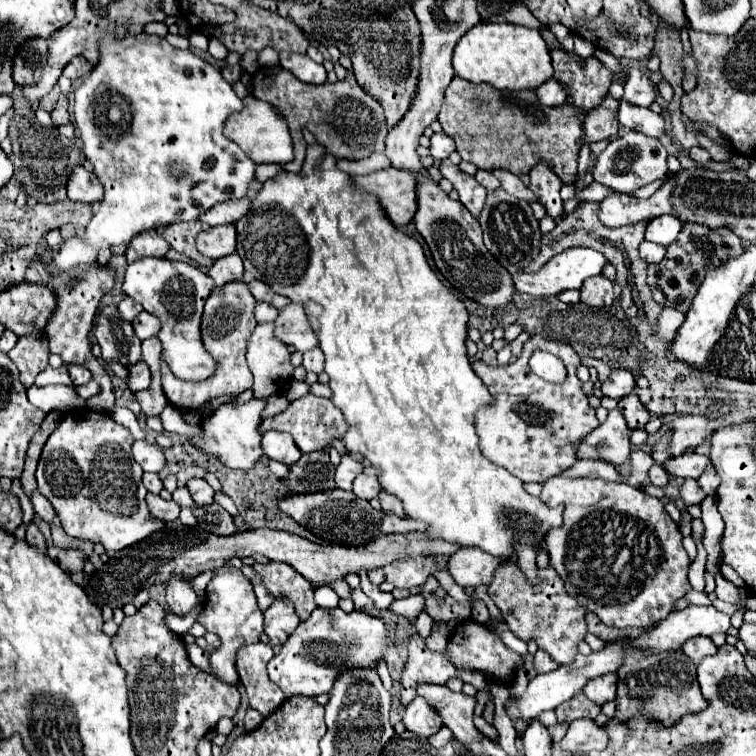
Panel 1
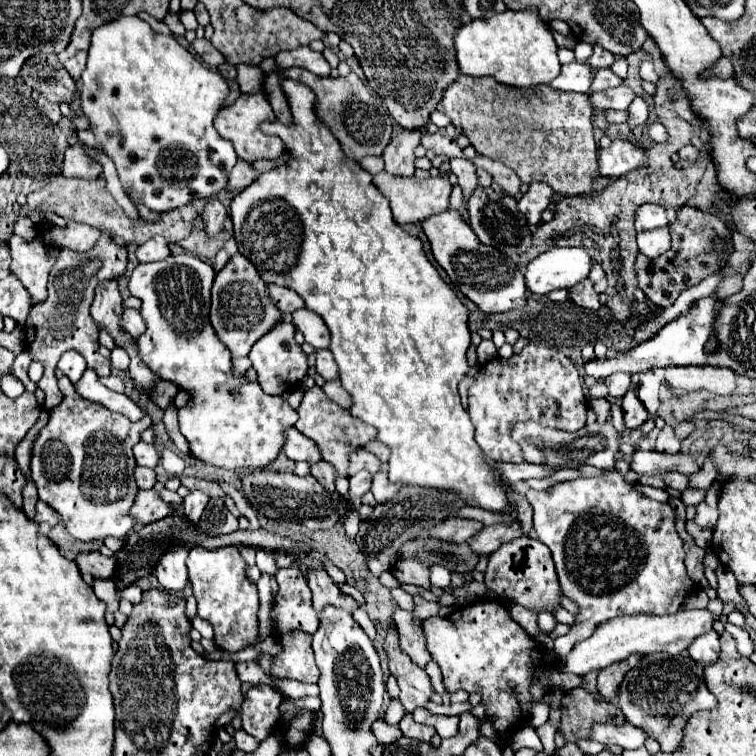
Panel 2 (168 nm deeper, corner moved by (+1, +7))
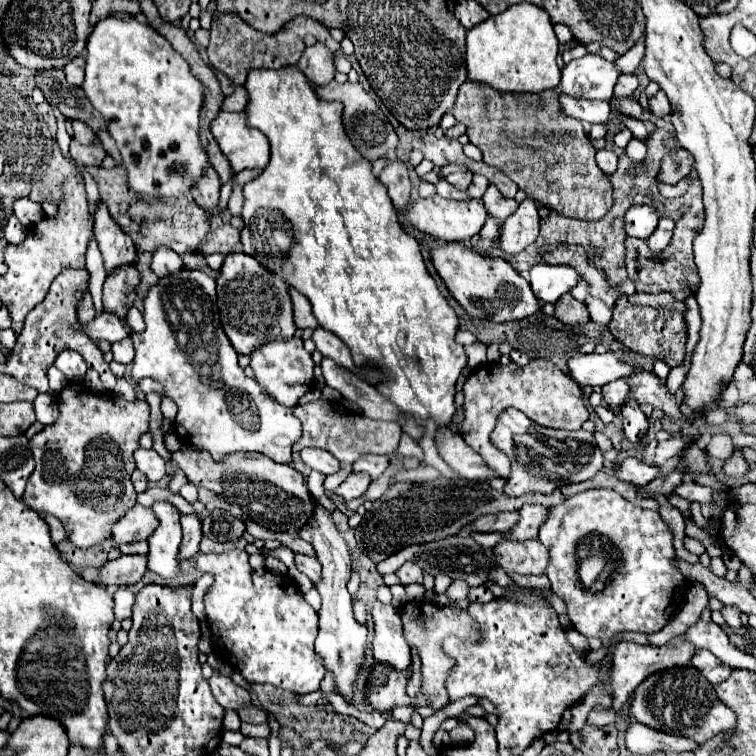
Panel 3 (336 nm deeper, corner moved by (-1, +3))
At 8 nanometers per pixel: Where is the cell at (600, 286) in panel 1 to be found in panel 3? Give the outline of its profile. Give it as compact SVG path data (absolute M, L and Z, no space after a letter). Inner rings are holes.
M569 292L561 296L561 300L557 300L555 316L565 324L587 324L589 322L589 310L585 302L575 300Z

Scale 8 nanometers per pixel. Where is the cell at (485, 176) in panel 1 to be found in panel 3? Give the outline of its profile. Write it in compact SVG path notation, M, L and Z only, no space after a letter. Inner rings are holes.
M473 176L473 184L469 186L469 196L471 198L481 198L489 188L489 180L485 176Z

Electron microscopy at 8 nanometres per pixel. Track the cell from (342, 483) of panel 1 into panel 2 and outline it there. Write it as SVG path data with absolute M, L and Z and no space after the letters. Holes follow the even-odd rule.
M355 450L351 454L349 476L355 474L355 472L359 472L359 470L369 470L371 474L375 474L375 472L379 472L379 466L381 466L381 460L375 454L371 454L367 450Z

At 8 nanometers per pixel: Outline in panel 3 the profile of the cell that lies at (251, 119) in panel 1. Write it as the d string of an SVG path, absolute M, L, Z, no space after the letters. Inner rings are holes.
M219 112L219 116L211 122L211 132L235 172L245 168L263 170L269 164L269 140L263 132L247 126L245 112Z

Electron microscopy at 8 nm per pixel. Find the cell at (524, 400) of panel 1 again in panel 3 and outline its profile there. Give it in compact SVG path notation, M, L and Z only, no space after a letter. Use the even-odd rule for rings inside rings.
M535 358L527 366L519 366L515 362L509 362L507 366L499 362L485 362L471 372L463 392L465 392L465 420L461 426L461 436L477 454L483 456L483 460L489 466L501 472L501 478L509 476L511 462L505 452L493 446L489 436L503 410L517 408L539 426L563 430L579 430L583 422L589 418L581 386L573 378L563 374L553 362L543 358Z

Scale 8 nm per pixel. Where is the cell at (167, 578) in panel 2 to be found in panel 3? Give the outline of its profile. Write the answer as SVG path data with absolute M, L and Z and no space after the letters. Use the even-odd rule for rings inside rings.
M167 502L153 504L153 512L159 518L157 530L149 536L149 570L173 580L179 576L179 546L181 546L181 524L179 510Z

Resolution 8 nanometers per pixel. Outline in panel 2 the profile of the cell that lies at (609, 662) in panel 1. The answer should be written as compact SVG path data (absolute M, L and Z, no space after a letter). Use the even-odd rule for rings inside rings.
M679 610L671 616L621 616L607 620L601 624L591 638L577 642L569 656L561 660L563 672L573 674L587 674L593 670L603 670L613 662L625 660L629 654L653 654L653 652L669 652L679 654L689 648L689 644L713 630L713 614L709 610Z

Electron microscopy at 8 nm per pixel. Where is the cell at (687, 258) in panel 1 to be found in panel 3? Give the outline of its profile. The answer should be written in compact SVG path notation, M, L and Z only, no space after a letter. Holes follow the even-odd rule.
M685 214L675 222L675 232L669 242L669 246L661 254L653 254L647 248L645 240L639 238L627 238L627 272L629 280L633 280L637 292L647 292L647 294L659 294L659 292L669 292L677 300L685 300L697 292L699 286L699 272L693 260L693 248L691 242L695 234L703 228L703 218Z

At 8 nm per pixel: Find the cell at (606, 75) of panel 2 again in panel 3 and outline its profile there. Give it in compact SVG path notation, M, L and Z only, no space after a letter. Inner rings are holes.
M621 74L615 84L615 96L631 96L637 88L637 78L633 74Z

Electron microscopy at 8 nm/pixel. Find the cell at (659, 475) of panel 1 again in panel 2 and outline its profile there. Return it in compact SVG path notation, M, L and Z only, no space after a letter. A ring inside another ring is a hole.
M667 472L667 474L663 476L663 480L665 480L665 484L667 484L669 488L677 488L679 492L683 492L683 490L687 488L687 478L685 478L683 474L679 474L679 472Z

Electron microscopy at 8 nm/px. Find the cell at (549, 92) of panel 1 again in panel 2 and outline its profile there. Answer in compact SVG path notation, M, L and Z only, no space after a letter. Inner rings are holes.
M573 60L571 64L561 66L561 74L551 82L551 86L557 90L587 94L593 76L595 76L595 68L591 68L587 62Z

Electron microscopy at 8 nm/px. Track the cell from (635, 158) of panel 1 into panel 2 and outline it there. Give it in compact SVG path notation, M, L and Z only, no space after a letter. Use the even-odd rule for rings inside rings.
M613 140L609 148L599 150L599 172L601 176L623 176L645 162L645 152L639 144L631 144L627 140Z

